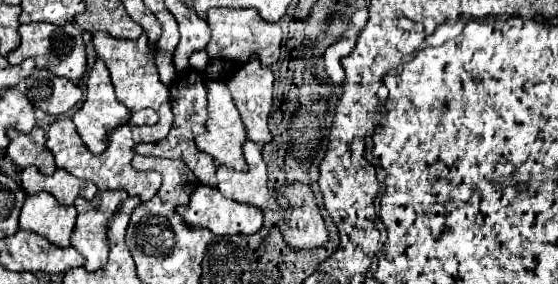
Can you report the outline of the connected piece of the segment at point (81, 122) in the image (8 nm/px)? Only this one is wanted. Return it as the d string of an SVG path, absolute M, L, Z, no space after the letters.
M97 59L95 67L91 69L89 77L87 77L87 99L81 105L81 109L77 109L77 113L73 115L73 123L77 127L79 137L83 139L83 143L95 153L103 153L107 149L107 135L111 131L115 131L121 125L127 125L131 121L131 111L127 111L127 107L123 107L123 103L117 103L115 99L115 91L113 91L113 83L109 79L109 71L105 67L105 63L101 59Z

